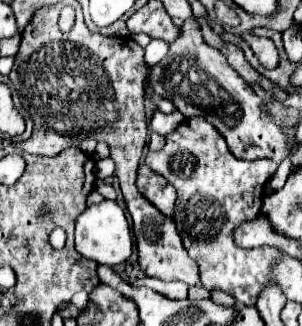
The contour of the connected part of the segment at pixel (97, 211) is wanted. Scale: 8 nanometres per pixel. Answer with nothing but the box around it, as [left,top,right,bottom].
[75,200,133,266]

